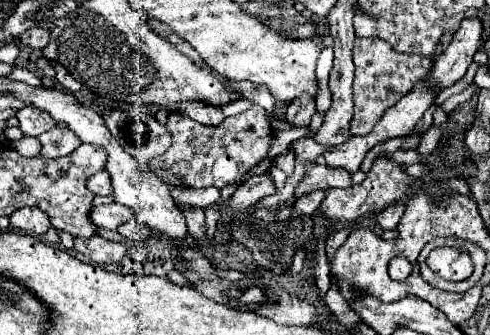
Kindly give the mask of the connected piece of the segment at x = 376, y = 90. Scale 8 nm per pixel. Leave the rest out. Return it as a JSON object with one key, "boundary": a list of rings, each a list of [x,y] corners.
{"boundary":[[[358,37],[354,39],[354,117],[352,117],[352,135],[368,135],[374,123],[380,121],[382,113],[390,105],[398,103],[406,93],[418,83],[426,83],[430,69],[428,57],[396,53],[390,45],[378,37]]]}

